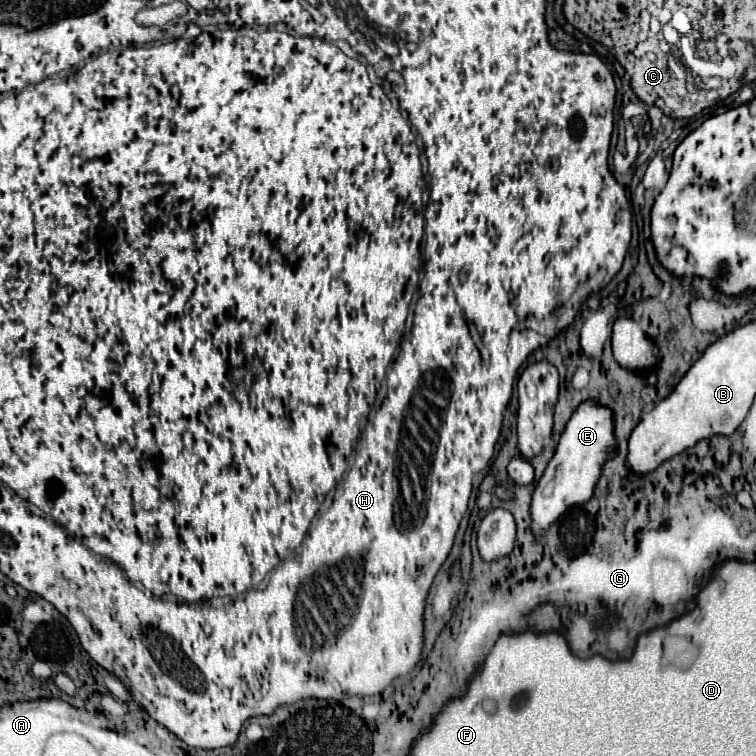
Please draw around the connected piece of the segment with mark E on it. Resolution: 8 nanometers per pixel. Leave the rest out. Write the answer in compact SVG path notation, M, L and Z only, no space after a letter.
M585 401L577 407L577 411L571 415L557 451L553 459L549 461L543 477L539 479L533 501L531 501L531 521L533 531L543 533L561 513L565 513L571 503L585 503L593 497L593 489L601 477L601 467L605 461L611 459L615 447L615 413L593 401Z

